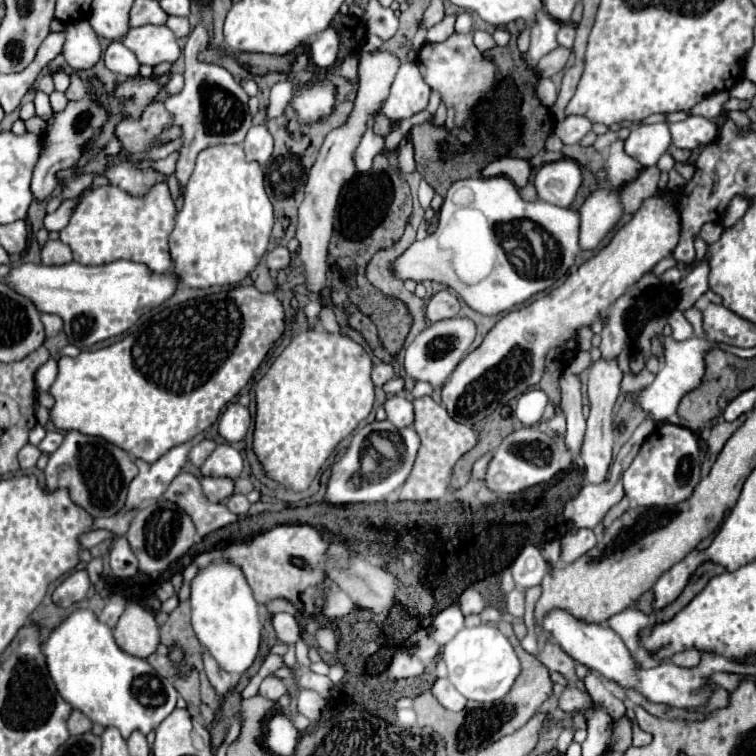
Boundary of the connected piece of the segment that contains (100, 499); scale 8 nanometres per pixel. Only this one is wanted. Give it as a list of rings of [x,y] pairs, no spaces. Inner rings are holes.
[[[67,432],[63,444],[49,456],[45,468],[45,488],[49,492],[67,488],[71,500],[87,514],[93,518],[109,518],[125,508],[127,486],[135,478],[135,472],[135,460],[125,450],[109,444],[103,438]]]

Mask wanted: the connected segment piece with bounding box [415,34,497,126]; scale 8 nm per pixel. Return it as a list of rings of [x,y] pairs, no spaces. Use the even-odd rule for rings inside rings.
[[[453,34],[441,44],[425,44],[417,54],[417,66],[423,80],[441,94],[447,106],[455,108],[455,126],[463,126],[471,114],[471,108],[481,96],[491,90],[493,76],[497,72],[491,60],[485,60],[473,44],[473,34]]]

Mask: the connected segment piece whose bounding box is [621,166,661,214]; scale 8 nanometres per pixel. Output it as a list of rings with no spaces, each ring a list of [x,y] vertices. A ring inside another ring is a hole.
[[[657,166],[643,168],[641,174],[633,182],[629,182],[621,188],[621,200],[623,200],[627,214],[635,214],[639,210],[639,206],[643,204],[643,200],[647,200],[659,192],[657,190],[659,174],[661,174],[661,170]]]

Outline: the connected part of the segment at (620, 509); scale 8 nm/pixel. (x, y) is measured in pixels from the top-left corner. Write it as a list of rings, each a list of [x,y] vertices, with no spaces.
[[[623,498],[621,502],[617,502],[617,504],[615,504],[615,506],[613,506],[613,508],[607,512],[607,516],[603,518],[605,528],[607,528],[607,526],[609,526],[613,520],[617,520],[617,518],[619,518],[623,512],[627,512],[627,510],[629,510],[629,506],[631,506],[631,502],[629,502],[627,498]]]

